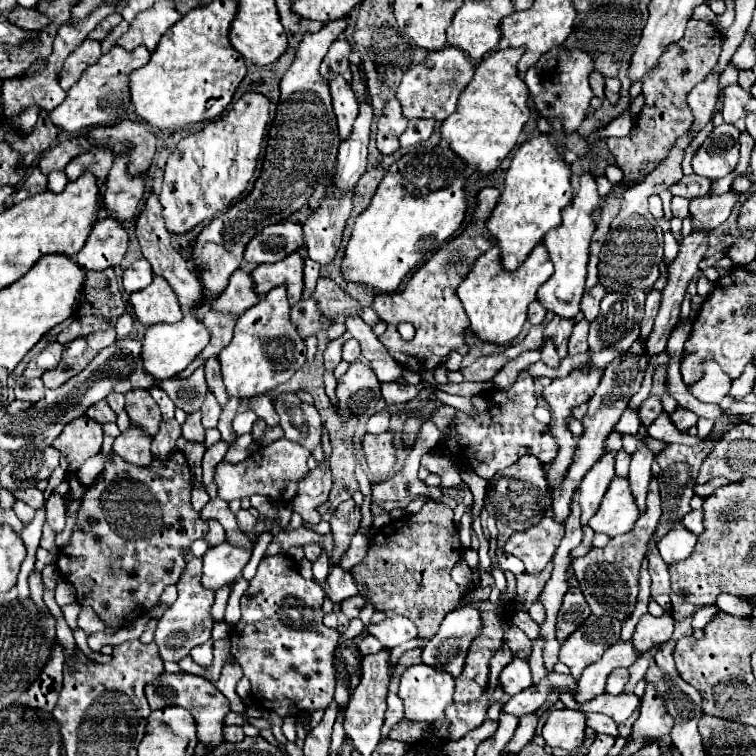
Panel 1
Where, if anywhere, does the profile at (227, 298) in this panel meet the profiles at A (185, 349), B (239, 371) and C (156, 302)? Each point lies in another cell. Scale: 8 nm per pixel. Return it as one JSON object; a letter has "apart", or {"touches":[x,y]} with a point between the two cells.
{"A":"apart","B":{"touches":[251,306]},"C":"apart"}

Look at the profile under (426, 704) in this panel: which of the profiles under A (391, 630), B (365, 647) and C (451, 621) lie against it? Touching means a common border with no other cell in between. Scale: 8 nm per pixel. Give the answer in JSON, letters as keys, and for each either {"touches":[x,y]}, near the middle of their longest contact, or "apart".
{"A":"apart","B":"apart","C":{"touches":[439,668]}}

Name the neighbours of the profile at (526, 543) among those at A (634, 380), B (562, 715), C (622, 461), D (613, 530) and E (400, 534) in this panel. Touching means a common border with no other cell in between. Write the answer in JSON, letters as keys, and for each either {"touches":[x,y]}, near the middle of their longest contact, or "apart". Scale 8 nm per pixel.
{"A":{"touches":[554,519]},"B":"apart","C":"apart","D":"apart","E":"apart"}

